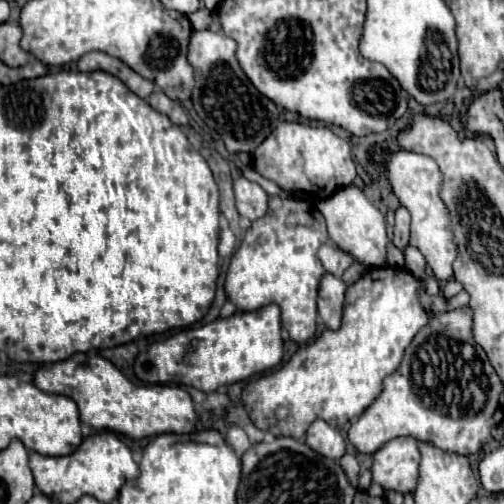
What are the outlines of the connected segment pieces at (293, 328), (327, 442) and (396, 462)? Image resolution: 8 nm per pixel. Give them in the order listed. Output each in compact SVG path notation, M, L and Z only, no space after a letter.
M271 197L265 217L251 223L239 249L231 257L225 293L227 299L239 311L255 311L265 305L279 305L281 327L297 343L303 343L315 335L315 299L323 265L317 259L317 249L329 239L323 215L305 203L295 199Z
M317 419L307 429L307 445L313 451L319 451L319 455L329 459L341 459L345 455L345 441L341 433L333 427L329 427L325 421Z
M397 437L387 441L381 449L377 449L373 453L373 465L371 465L371 473L373 473L373 481L379 483L385 491L393 489L399 493L411 493L415 489L415 479L419 473L419 443L413 437Z

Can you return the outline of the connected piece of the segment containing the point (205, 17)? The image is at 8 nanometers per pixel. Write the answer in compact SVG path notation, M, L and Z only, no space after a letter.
M199 9L199 11L195 11L195 13L189 15L189 21L191 21L191 25L193 25L195 31L207 29L209 23L211 23L211 19L213 19L213 13L209 9Z

